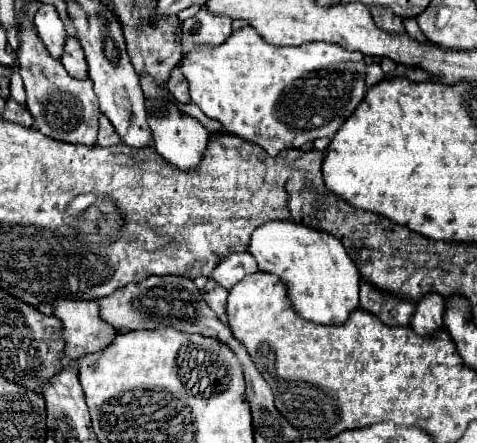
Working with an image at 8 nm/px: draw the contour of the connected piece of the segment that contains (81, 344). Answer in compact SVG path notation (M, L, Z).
M58 300L54 304L54 316L64 324L66 356L80 358L80 354L102 352L114 342L118 330L106 324L100 316L96 300Z

